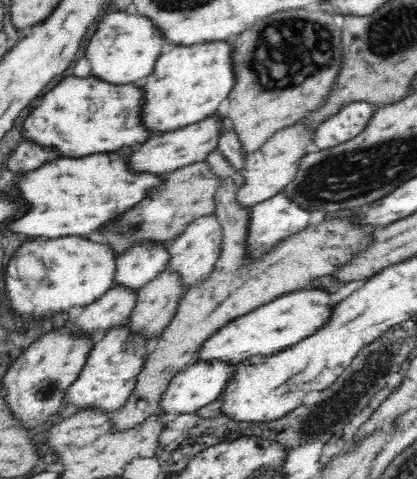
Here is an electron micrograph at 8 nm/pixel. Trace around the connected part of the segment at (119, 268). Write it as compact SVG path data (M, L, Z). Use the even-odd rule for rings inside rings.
M168 243L134 245L116 261L114 287L138 292L146 283L155 280L168 264Z

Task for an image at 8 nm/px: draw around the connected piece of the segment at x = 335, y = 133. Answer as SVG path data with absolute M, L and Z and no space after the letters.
M366 102L346 104L341 111L317 126L313 141L320 150L326 150L361 134L372 118L374 108Z

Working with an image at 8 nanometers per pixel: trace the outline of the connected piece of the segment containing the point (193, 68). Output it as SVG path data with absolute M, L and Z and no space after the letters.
M218 41L190 46L172 46L161 52L154 71L138 83L138 89L144 92L142 122L150 137L182 130L181 128L212 117L220 102L228 98L228 92L234 86L230 50L230 44Z

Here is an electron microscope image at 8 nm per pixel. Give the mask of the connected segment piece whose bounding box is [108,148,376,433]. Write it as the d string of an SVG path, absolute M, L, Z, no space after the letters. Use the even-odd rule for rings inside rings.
M214 148L204 161L218 179L218 190L214 192L214 216L222 229L220 256L208 279L198 283L197 287L188 289L178 300L174 316L170 318L160 336L154 340L149 354L146 354L144 366L134 380L132 394L111 414L108 430L110 433L130 430L156 415L162 392L168 388L174 376L193 363L194 354L200 348L200 344L208 340L219 328L238 316L268 304L280 295L304 289L306 284L314 279L332 275L340 264L346 264L346 260L350 260L368 244L370 234L376 229L370 225L352 227L348 217L325 219L317 226L306 227L282 241L259 261L248 263L244 242L250 209L240 207L234 199L237 185L232 176L238 170L217 148Z

